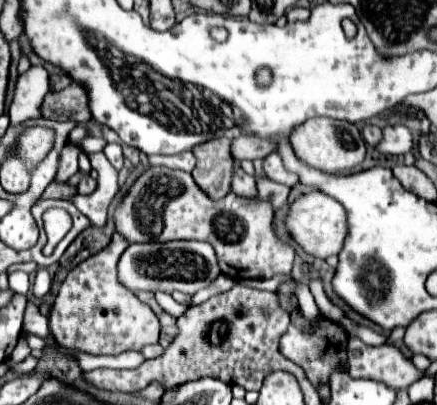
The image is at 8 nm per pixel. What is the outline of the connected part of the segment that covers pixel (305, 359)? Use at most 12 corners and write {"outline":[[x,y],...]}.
{"outline":[[325,317],[291,323],[279,351],[319,389],[347,371],[349,335]]}

